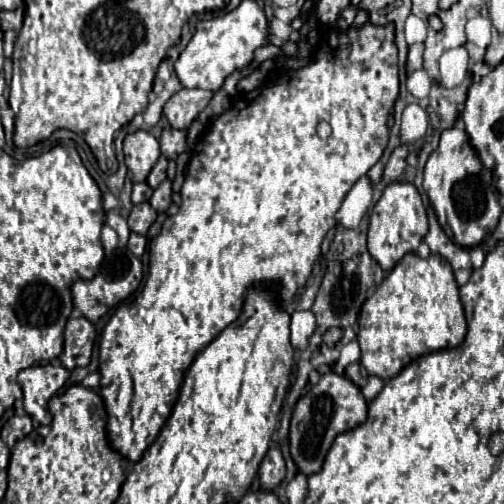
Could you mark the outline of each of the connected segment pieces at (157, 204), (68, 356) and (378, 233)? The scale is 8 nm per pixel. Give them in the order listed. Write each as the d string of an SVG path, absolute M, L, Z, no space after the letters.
M165 179L155 191L153 191L153 197L151 197L151 207L157 211L157 213L165 213L169 209L169 205L173 203L171 201L171 181Z
M73 317L69 319L65 327L65 347L61 355L61 365L67 369L75 367L75 357L79 355L81 347L89 341L89 337L95 333L95 327L85 317Z
M389 183L389 187L383 189L381 199L375 203L369 219L367 247L373 259L377 259L383 271L391 271L403 259L403 255L417 253L417 247L427 233L427 211L417 187L413 183Z

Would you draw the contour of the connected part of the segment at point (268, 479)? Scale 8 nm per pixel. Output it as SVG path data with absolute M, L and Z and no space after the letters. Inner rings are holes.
M271 447L261 463L259 469L259 479L261 479L261 487L267 491L273 491L286 475L286 466L283 455L279 451L279 447Z

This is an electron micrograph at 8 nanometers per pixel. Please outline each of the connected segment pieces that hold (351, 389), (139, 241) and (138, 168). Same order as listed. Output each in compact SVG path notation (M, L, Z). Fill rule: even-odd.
M325 373L317 385L313 385L295 405L289 429L291 457L301 473L313 475L321 471L325 455L329 453L335 437L349 431L367 420L368 403L361 397L359 387L355 387L347 377L337 373Z
M131 233L129 237L129 243L127 243L129 251L133 251L137 257L141 257L145 253L145 247L147 247L147 239L143 235L137 235L137 233Z
M137 131L125 137L125 163L133 173L133 181L145 181L157 159L161 157L159 141L149 131Z

